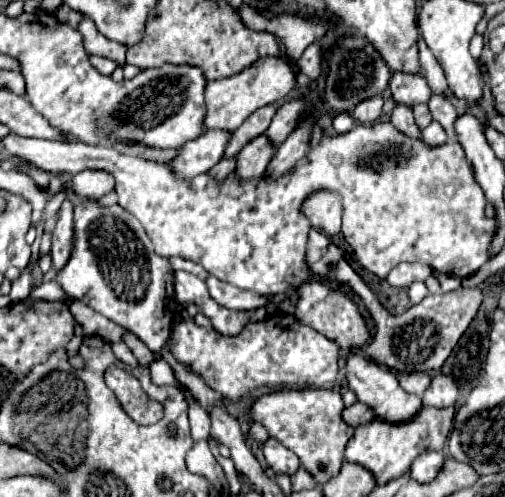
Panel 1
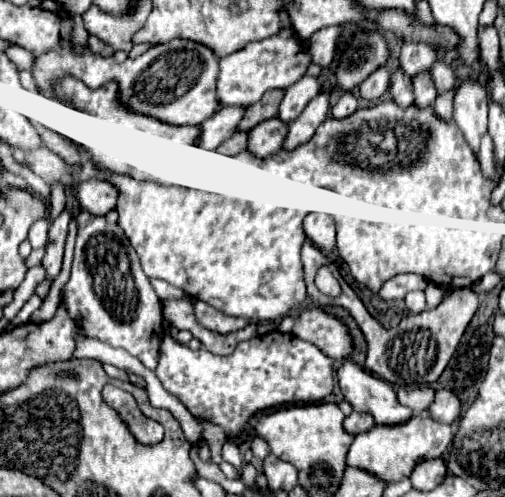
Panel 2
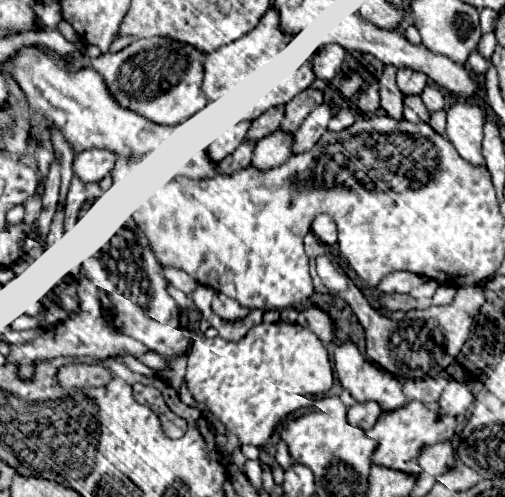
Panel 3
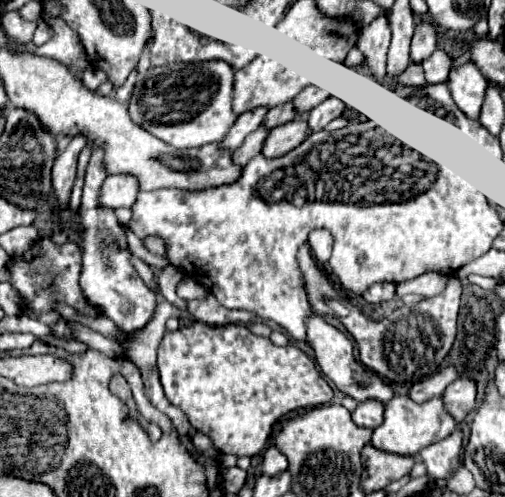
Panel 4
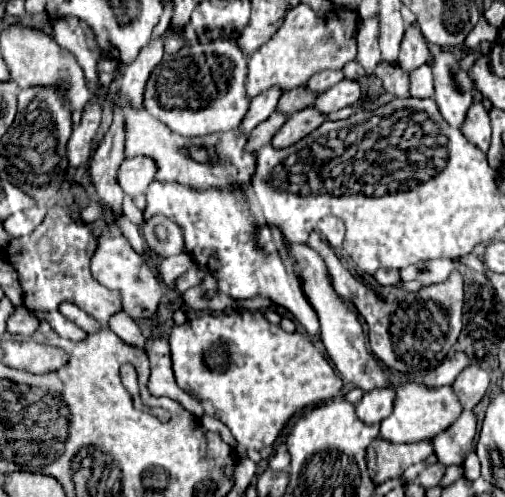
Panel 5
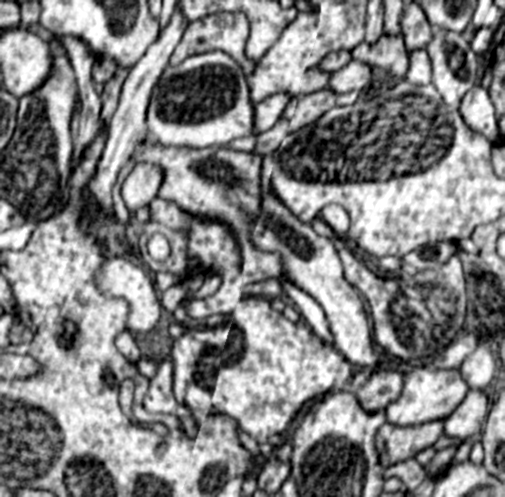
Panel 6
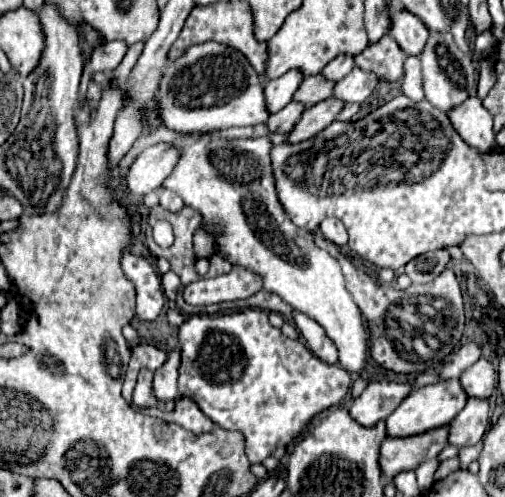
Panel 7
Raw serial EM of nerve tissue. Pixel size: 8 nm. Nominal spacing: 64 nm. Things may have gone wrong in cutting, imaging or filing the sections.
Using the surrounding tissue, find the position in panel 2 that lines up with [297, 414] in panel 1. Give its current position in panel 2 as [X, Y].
[294, 425]

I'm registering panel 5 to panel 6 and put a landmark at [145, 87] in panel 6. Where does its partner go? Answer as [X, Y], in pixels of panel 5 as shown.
[148, 74]

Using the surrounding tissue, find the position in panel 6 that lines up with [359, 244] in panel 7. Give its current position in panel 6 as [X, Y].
[362, 231]

